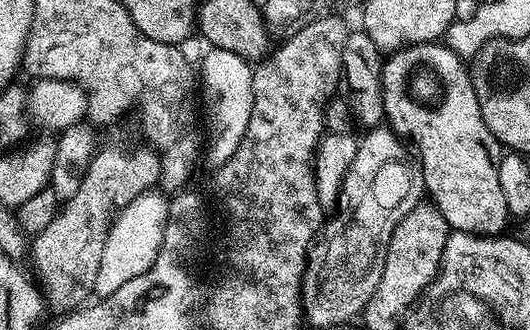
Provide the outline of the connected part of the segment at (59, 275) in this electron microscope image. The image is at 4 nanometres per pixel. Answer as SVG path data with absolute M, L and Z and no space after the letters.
M112 138L108 143L101 145L97 149L96 154L92 158L90 168L86 172L86 176L82 180L82 184L78 187L78 192L74 192L74 196L67 199L61 205L60 209L56 211L54 220L50 220L50 224L46 224L46 228L42 228L42 232L35 235L35 238L31 241L30 252L32 256L36 256L36 266L42 273L48 274L48 290L46 286L46 298L49 303L52 302L56 306L68 306L64 308L76 308L81 304L89 301L88 293L91 295L96 288L96 281L98 280L98 264L102 264L102 248L106 244L106 236L108 235L109 228L112 227L112 219L117 213L117 210L121 206L128 206L130 200L134 200L140 194L149 193L153 189L152 185L157 185L160 182L160 156L151 145L143 144L144 146L135 146L128 138Z

